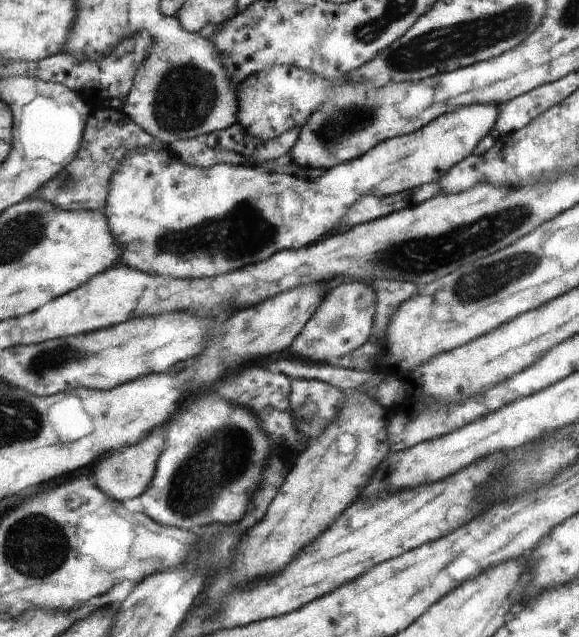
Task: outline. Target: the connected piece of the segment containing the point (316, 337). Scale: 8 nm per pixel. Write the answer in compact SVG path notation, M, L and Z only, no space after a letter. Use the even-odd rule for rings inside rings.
M358 281L340 283L323 298L320 306L307 320L300 334L292 341L290 352L306 358L306 361L326 363L328 357L345 357L360 348L372 332L373 318L376 312L376 293L373 286Z

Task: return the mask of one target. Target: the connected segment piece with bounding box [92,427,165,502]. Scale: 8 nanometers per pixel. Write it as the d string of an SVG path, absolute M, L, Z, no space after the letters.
M163 427L153 429L138 445L126 446L114 451L112 456L104 458L96 468L96 480L92 480L105 495L122 502L126 498L140 496L150 484L154 476L157 460L164 448Z

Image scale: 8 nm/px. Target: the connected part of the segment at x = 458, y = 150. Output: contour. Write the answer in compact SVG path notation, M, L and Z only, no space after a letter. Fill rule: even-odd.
M473 104L465 107L460 107L455 111L448 114L440 115L432 122L429 122L426 126L423 126L420 130L413 132L412 134L392 137L387 141L382 141L379 145L371 148L366 154L363 154L360 158L355 158L350 162L343 162L339 165L333 166L330 170L327 170L323 175L320 175L317 179L308 180L300 177L295 177L284 173L269 173L266 169L256 164L246 165L229 165L229 164L215 164L210 168L200 168L199 166L185 165L177 158L166 154L159 154L158 151L136 149L126 153L125 158L119 164L119 168L112 175L111 185L107 196L107 201L104 206L104 215L107 218L108 226L112 236L116 239L116 242L122 246L120 253L120 262L127 267L148 273L158 275L161 277L170 277L173 279L205 279L214 278L219 274L230 272L231 270L238 270L254 264L255 262L265 261L272 257L273 254L280 252L281 250L299 249L303 246L311 245L318 242L320 239L332 234L339 230L343 216L349 212L350 206L354 205L362 197L368 197L369 195L380 197L387 197L405 190L412 190L416 187L424 186L428 183L437 183L443 174L446 174L457 162L465 159L468 155L473 154L473 150L477 147L477 144L484 138L484 136L490 134L494 128L497 116L498 106L485 105L485 104ZM282 192L292 194L294 200L300 202L300 212L296 214L290 214L288 216L288 222L282 220L280 212L278 212L278 196ZM140 240L142 245L140 250L131 252L128 251L125 246L128 242L136 242Z

